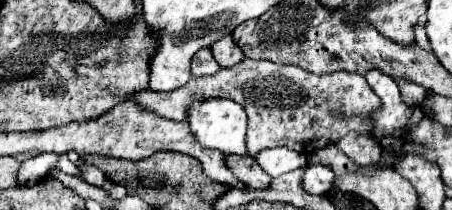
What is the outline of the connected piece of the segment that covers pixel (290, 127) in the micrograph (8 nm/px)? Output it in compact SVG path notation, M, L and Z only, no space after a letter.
M251 58L241 60L233 68L221 68L213 76L193 76L189 84L171 92L155 92L151 88L137 90L127 96L125 102L133 102L163 118L185 120L185 106L189 106L189 98L211 96L235 100L245 108L249 118L247 144L251 156L257 154L257 150L275 146L287 146L295 152L311 154L323 146L335 144L349 132L369 134L373 130L373 122L369 122L371 114L381 106L381 100L361 74L337 72L315 76L297 66Z

